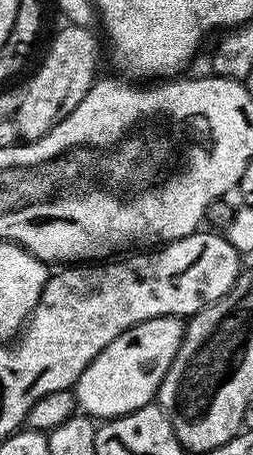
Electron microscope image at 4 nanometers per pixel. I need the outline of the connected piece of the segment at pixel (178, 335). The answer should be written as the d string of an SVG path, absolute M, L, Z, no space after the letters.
M158 316L117 334L117 338L85 366L76 382L73 395L79 403L78 411L96 421L106 422L152 403L181 346L184 327L184 321L178 316Z

